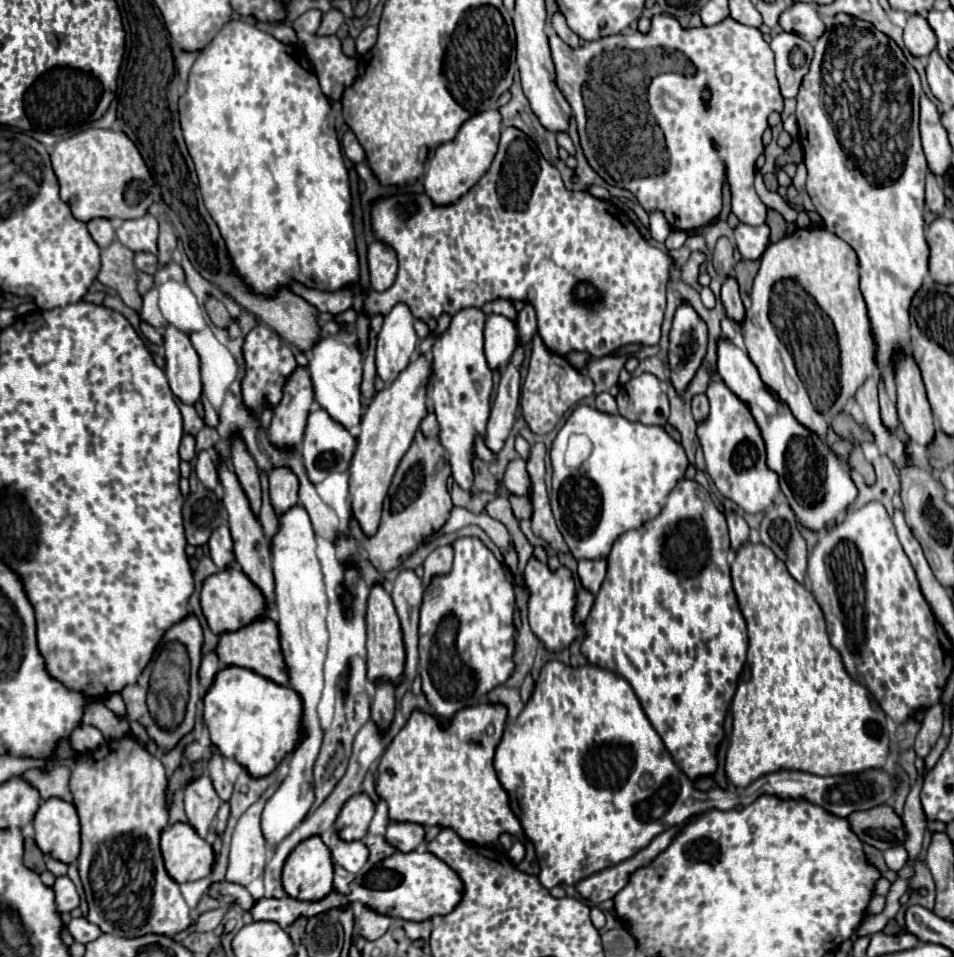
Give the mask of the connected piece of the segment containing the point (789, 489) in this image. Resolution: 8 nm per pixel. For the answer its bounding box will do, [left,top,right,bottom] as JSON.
[717,339,857,531]

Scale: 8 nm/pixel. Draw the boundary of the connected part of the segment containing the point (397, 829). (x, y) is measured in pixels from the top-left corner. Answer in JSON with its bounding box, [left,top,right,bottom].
[385,823,425,851]

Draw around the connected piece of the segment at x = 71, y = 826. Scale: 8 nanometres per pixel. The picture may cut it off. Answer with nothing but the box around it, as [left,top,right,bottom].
[35,799,79,863]

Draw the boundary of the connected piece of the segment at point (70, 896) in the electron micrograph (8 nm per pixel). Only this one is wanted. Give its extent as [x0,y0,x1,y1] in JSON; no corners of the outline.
[53,877,79,913]

